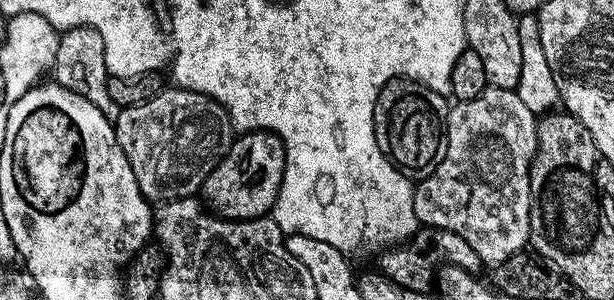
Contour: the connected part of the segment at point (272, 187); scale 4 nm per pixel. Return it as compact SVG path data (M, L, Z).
M271 131L240 134L203 183L202 198L210 210L225 219L257 219L266 216L274 208L279 196L286 164L287 151L283 148L283 142Z

